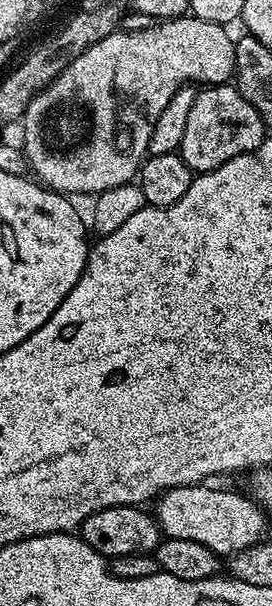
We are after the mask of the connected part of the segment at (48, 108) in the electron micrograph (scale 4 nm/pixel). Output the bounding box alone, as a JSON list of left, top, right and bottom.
[20,17,236,197]

